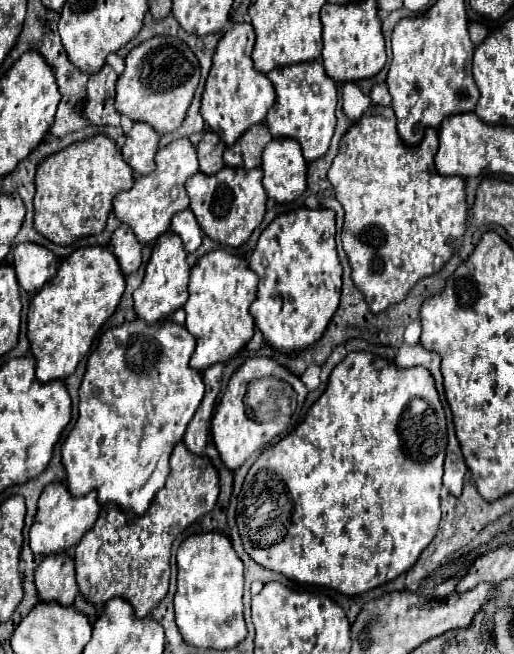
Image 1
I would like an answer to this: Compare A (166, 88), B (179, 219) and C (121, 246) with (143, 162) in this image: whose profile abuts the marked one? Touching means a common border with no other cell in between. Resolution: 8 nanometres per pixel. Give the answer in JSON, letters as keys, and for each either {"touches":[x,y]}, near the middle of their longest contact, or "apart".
{"A":{"touches":[149,124]},"B":"apart","C":"apart"}

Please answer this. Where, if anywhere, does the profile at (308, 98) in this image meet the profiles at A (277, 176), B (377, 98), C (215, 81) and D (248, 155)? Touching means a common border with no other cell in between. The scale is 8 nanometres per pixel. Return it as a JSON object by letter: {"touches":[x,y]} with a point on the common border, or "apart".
{"A":{"touches":[298,143]},"B":"apart","C":{"touches":[274,96]},"D":{"touches":[269,130]}}

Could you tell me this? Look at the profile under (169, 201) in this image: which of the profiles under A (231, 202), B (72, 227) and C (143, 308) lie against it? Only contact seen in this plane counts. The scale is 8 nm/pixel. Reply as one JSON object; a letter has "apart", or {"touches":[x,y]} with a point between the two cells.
{"A":{"touches":[186,190]},"B":{"touches":[121,192]},"C":{"touches":[160,235]}}

